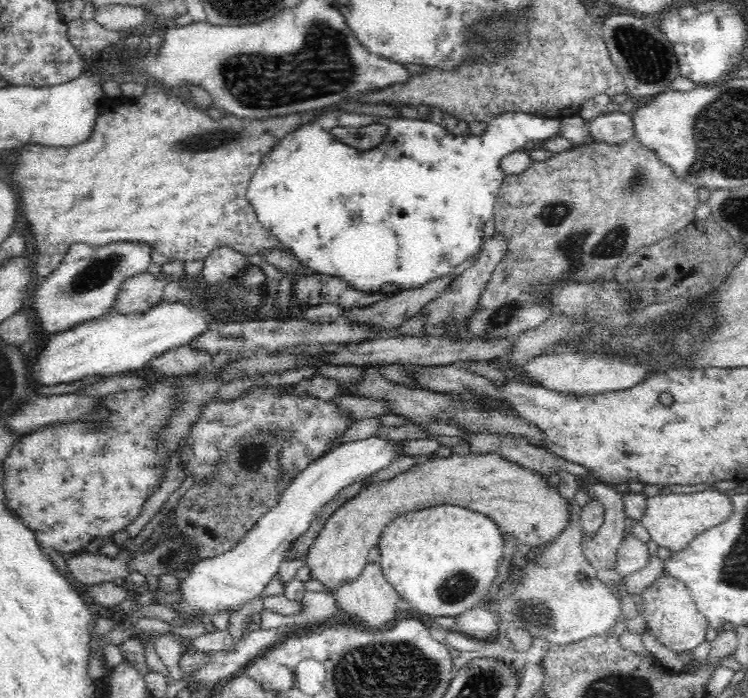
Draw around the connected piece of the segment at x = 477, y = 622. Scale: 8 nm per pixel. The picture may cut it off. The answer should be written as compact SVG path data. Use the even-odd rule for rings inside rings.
M486 604L472 608L455 619L462 634L469 638L485 641L498 638L498 632L500 632L498 620Z

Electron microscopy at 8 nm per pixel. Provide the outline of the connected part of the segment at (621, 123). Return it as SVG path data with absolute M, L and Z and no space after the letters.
M604 113L591 119L587 126L596 141L608 143L622 144L622 142L631 140L636 134L633 113Z

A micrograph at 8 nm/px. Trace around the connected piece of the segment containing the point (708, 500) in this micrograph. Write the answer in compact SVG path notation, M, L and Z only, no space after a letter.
M710 488L693 493L646 496L646 508L638 521L648 530L651 540L659 547L677 553L684 550L698 534L728 519L732 510L730 493Z

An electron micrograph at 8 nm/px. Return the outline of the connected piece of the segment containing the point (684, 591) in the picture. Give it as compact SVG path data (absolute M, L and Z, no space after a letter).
M665 574L658 578L652 587L646 588L640 597L642 598L640 612L647 625L646 629L678 656L692 652L706 640L708 620L698 611L690 589L678 578Z

